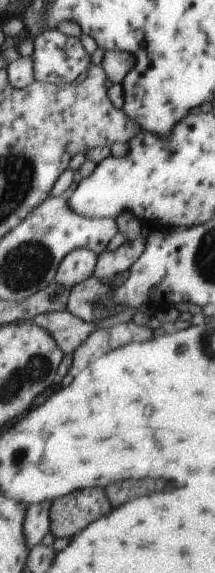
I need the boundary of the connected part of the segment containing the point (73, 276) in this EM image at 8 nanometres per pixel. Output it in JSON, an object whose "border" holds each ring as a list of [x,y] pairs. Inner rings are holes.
{"border":[[[89,249],[72,250],[58,266],[55,282],[62,286],[72,287],[88,280],[94,275],[98,256]]]}

